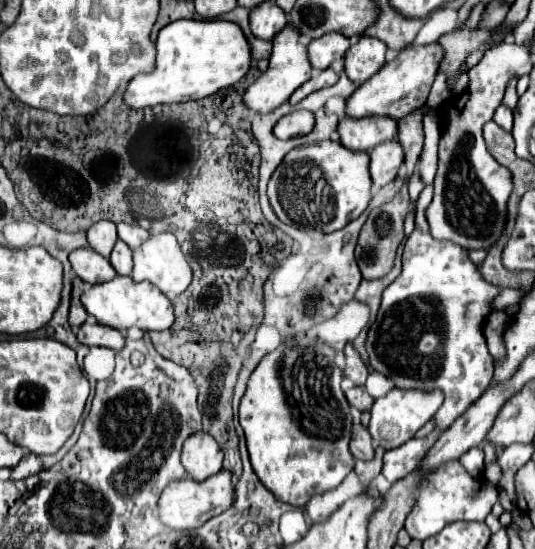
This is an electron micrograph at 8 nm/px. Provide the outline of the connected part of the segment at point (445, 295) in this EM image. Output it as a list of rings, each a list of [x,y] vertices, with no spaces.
[[[412,232],[412,236],[406,240],[404,254],[402,254],[402,272],[384,290],[376,320],[368,330],[368,338],[366,338],[368,364],[372,366],[372,370],[388,376],[396,388],[420,390],[420,392],[440,390],[444,394],[444,404],[438,408],[434,416],[434,422],[438,422],[438,426],[426,438],[408,440],[406,444],[394,450],[388,450],[384,454],[382,474],[388,478],[388,482],[396,482],[408,476],[410,472],[414,472],[420,460],[424,458],[424,454],[440,438],[440,434],[448,430],[452,422],[460,418],[490,386],[492,372],[494,372],[494,358],[488,352],[482,328],[484,328],[486,316],[492,312],[490,308],[492,298],[498,292],[500,288],[494,288],[478,274],[474,262],[468,256],[468,250],[464,250],[462,246],[456,246],[454,242],[440,242],[430,234],[422,234],[422,232]]]

